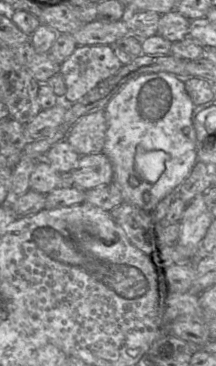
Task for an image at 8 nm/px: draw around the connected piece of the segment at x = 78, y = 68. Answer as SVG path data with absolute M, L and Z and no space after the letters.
M78 45L72 55L60 65L60 73L66 85L62 102L69 105L79 101L100 83L117 74L122 66L113 46Z

